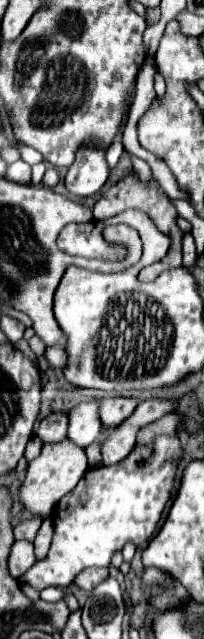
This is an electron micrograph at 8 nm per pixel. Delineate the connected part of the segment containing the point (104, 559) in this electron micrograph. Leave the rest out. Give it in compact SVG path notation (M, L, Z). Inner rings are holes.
M158 436L152 446L136 446L122 462L88 470L78 486L64 496L54 514L54 538L44 560L38 560L16 582L36 592L44 588L68 588L80 570L90 566L110 566L116 550L132 540L136 546L150 540L162 518L182 448L176 436Z

